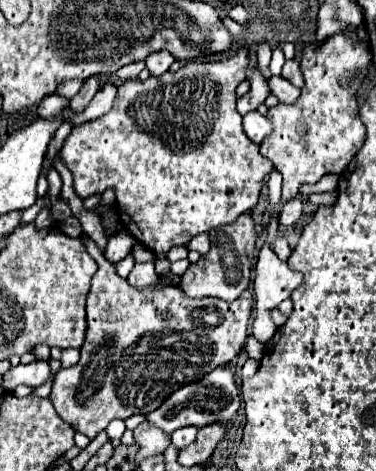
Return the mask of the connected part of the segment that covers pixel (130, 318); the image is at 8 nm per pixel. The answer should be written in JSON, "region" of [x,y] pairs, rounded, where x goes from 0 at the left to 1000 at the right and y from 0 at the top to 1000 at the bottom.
{"region":[[[245,510],[223,514],[223,522],[261,561],[229,645],[239,692],[229,701],[229,722],[213,739],[202,781],[186,777],[144,794],[133,849],[170,896],[181,896],[202,917],[250,930],[303,887],[335,892],[351,879],[388,883],[473,824],[527,811],[553,790],[601,777],[622,756],[633,756],[654,726],[654,696],[676,633],[660,616],[649,616],[638,633],[606,645],[574,633],[505,633],[463,603],[356,611],[309,582],[309,565],[277,548]]]}

